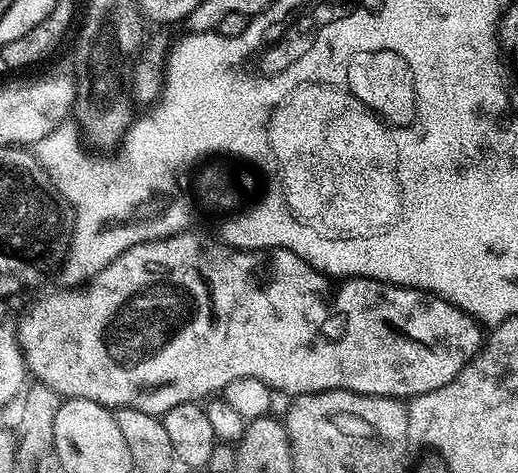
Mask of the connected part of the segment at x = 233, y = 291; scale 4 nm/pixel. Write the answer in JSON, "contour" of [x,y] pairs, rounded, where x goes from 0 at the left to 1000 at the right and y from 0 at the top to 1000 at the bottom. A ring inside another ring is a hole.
{"contour":[[[353,490],[299,512],[263,516],[247,524],[247,533],[224,541],[224,550],[216,550],[216,558],[203,562],[170,600],[114,611],[114,622],[97,622],[91,630],[62,641],[58,658],[31,681],[35,729],[42,734],[42,759],[50,763],[52,784],[71,805],[104,822],[122,844],[168,841],[195,858],[245,858],[311,879],[340,863],[340,854],[388,852],[434,827],[436,816],[448,812],[448,803],[471,803],[471,795],[486,795],[517,812],[523,827],[546,825],[554,837],[616,833],[627,825],[670,825],[710,837],[790,846],[819,829],[842,829],[842,820],[857,820],[857,812],[871,808],[921,753],[934,729],[934,698],[927,683],[911,666],[900,664],[840,622],[822,622],[815,613],[797,613],[786,605],[761,605],[753,596],[728,596],[716,588],[672,588],[654,594],[653,607],[645,607],[647,598],[631,581],[579,550],[571,533],[454,529],[421,507],[413,507],[413,514],[390,512],[382,495],[388,493]]]}

